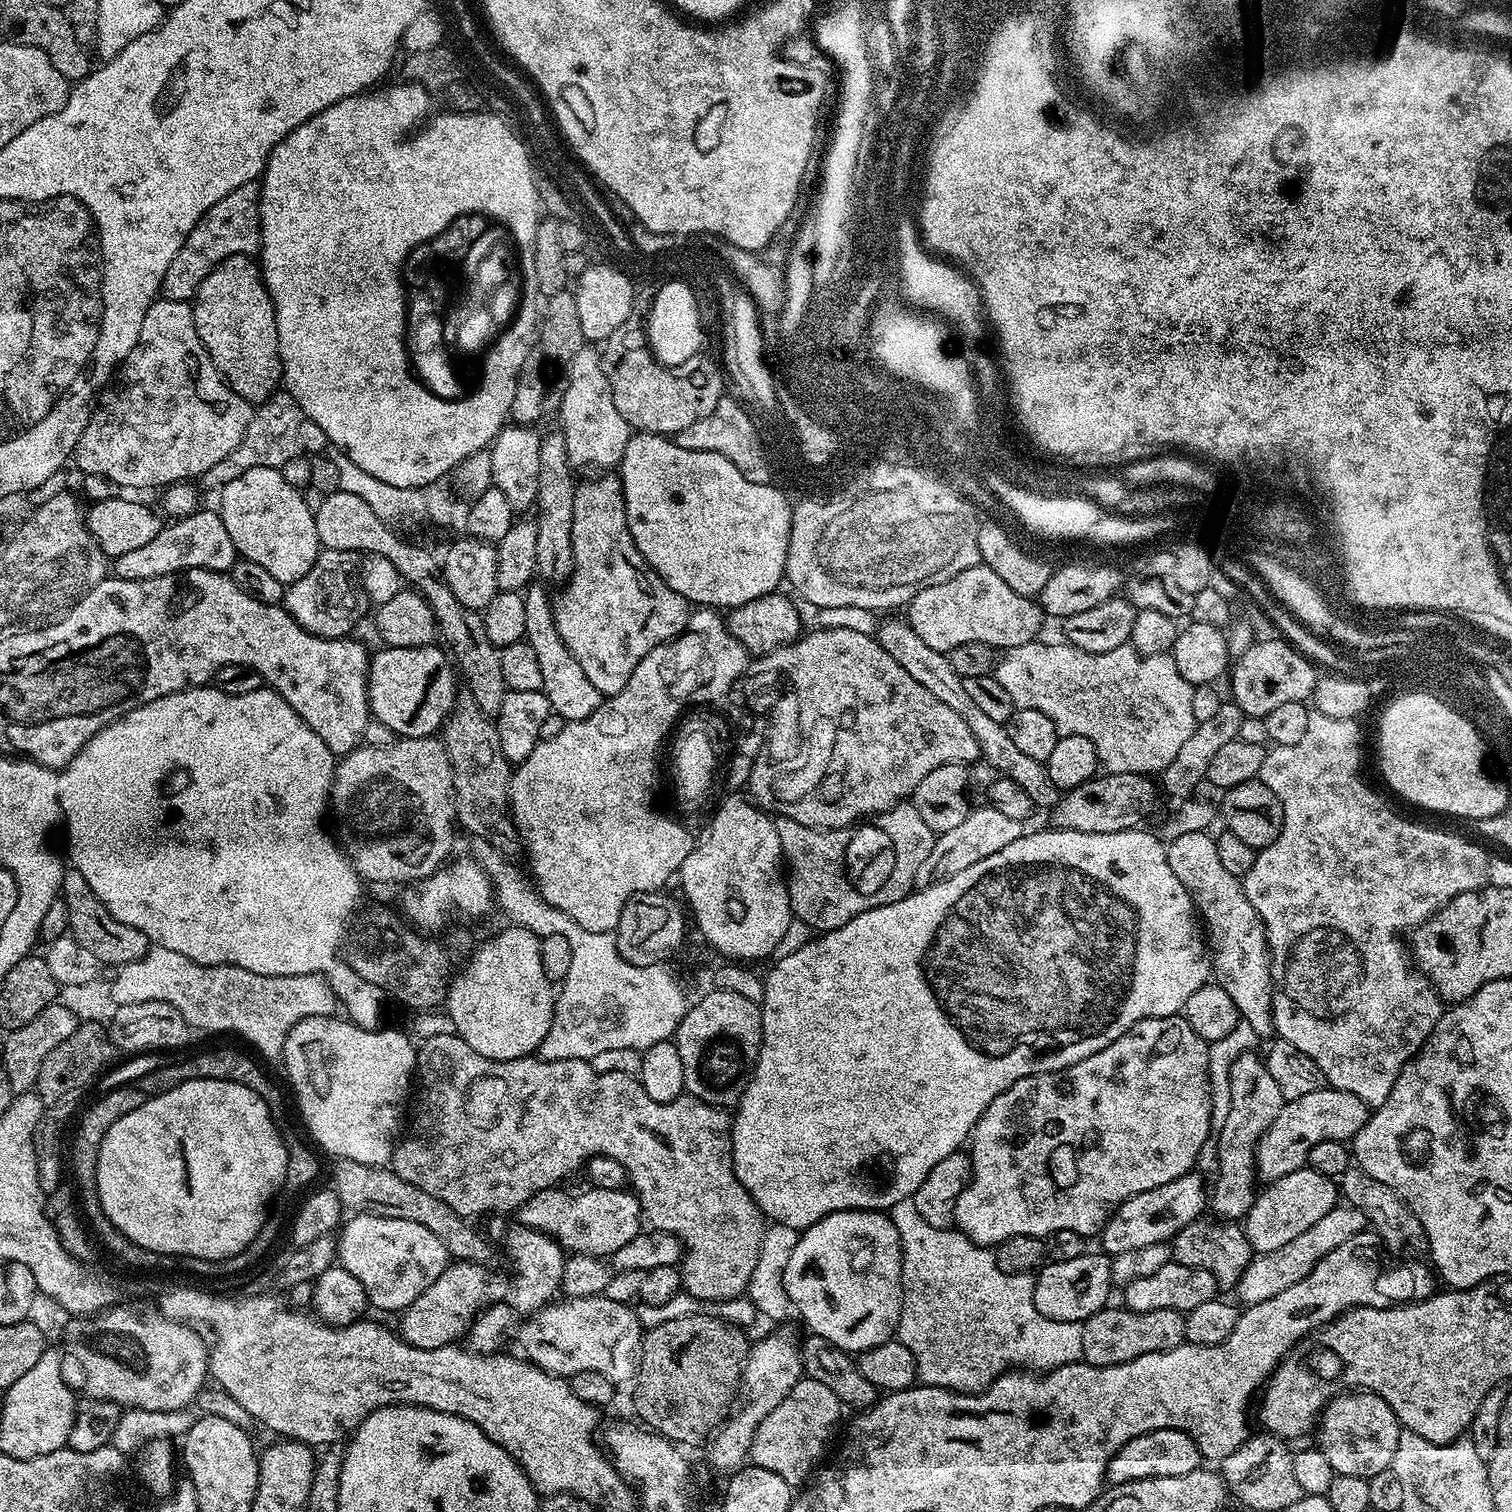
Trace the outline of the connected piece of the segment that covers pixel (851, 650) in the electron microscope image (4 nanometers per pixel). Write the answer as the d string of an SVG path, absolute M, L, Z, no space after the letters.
M820 628L811 630L807 635L807 640L802 644L797 644L796 648L780 652L774 661L774 668L777 673L786 675L788 680L792 680L791 687L788 688L788 695L785 696L783 703L780 704L781 710L779 723L782 724L780 731L784 738L784 747L772 747L772 765L756 768L753 773L753 782L747 788L751 799L756 807L764 809L769 814L775 814L777 817L785 816L794 822L802 822L802 826L811 828L847 828L863 821L865 818L875 818L881 812L890 811L894 805L907 801L911 797L912 791L930 774L930 770L938 770L938 766L947 764L966 764L972 765L981 759L980 747L970 734L970 726L950 710L950 706L944 705L939 698L934 698L926 686L921 686L886 650L882 650L880 641L875 635L859 632L856 628Z

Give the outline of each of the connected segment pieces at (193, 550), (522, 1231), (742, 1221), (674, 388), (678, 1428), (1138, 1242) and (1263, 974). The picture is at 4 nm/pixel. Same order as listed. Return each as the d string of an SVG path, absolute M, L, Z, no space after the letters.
M207 506L165 523L162 530L151 542L145 542L135 550L115 557L110 564L110 572L118 580L141 580L142 578L158 578L162 574L185 572L191 568L201 568L211 572L231 573L236 565L238 553L230 533L226 530L226 522L222 522L219 511L212 512Z
M519 1222L513 1225L508 1232L508 1256L516 1263L516 1285L512 1288L511 1282L502 1273L491 1272L488 1264L472 1264L468 1260L449 1263L448 1268L442 1270L438 1278L434 1278L434 1283L426 1286L426 1290L422 1290L422 1294L418 1294L418 1298L414 1298L414 1302L399 1313L398 1335L400 1339L419 1348L444 1348L447 1344L463 1341L472 1327L472 1321L491 1305L507 1302L517 1313L531 1314L540 1311L557 1299L561 1291L562 1270L566 1259L565 1250L556 1240L538 1229L528 1228Z
M455 1031L450 1034L438 1034L434 1038L423 1041L416 1053L416 1076L420 1101L416 1108L420 1117L412 1124L412 1129L392 1149L390 1167L410 1186L418 1190L426 1190L426 1194L434 1194L434 1198L442 1198L450 1210L465 1218L480 1216L483 1212L510 1212L517 1209L540 1190L557 1187L558 1180L564 1180L571 1172L580 1172L582 1165L592 1156L609 1156L617 1159L625 1167L631 1187L639 1197L640 1211L643 1219L648 1220L658 1232L669 1232L677 1236L686 1249L678 1267L681 1271L680 1283L685 1293L689 1292L696 1300L732 1300L735 1296L743 1297L748 1290L750 1274L754 1274L754 1265L758 1263L758 1250L762 1250L762 1238L766 1227L766 1217L754 1202L754 1198L738 1182L736 1172L732 1169L732 1116L723 1108L715 1108L712 1104L702 1102L696 1096L683 1094L670 1102L654 1102L646 1090L640 1085L637 1077L621 1072L599 1072L594 1070L591 1062L586 1060L541 1060L539 1055L523 1056L513 1060L491 1060L482 1058L478 1050L470 1050L461 1036Z
M603 343L603 364L610 378L610 394L614 394L614 406L629 428L636 432L652 432L656 436L675 437L678 430L706 418L714 406L725 399L726 380L721 376L644 376L634 360L624 358L620 344Z
M704 1312L676 1316L673 1320L654 1325L652 1329L649 1327L643 1333L640 1368L634 1379L636 1389L632 1392L632 1404L637 1414L651 1431L660 1433L677 1446L707 1441L734 1411L742 1388L744 1359L748 1357L749 1347L750 1339L742 1329Z
M1193 1170L1182 1174L1182 1178L1174 1178L1174 1182L1166 1182L1166 1186L1154 1186L1154 1190L1146 1190L1122 1202L1098 1234L1099 1247L1113 1258L1128 1250L1171 1241L1182 1229L1190 1226L1190 1222L1205 1215L1210 1204L1210 1192L1204 1189L1204 1180L1200 1172Z
M1207 831L1182 834L1177 840L1167 845L1170 870L1178 874L1178 882L1186 886L1192 895L1192 902L1196 906L1199 919L1202 921L1203 931L1206 933L1206 943L1212 962L1212 976L1215 983L1230 994L1234 1006L1238 1006L1241 1021L1248 1024L1247 1031L1257 1038L1271 1037L1276 1031L1272 1017L1272 953L1268 947L1268 935L1259 914L1250 906L1250 898L1246 898L1241 877L1229 874L1218 858L1215 839Z

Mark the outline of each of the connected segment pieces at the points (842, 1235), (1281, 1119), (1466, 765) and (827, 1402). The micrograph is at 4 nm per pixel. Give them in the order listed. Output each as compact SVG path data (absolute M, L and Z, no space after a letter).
M887 1211L835 1212L797 1235L794 1254L786 1262L784 1285L789 1305L804 1319L807 1331L826 1338L849 1354L859 1354L896 1336L902 1314L902 1242Z
M1331 1086L1314 1090L1303 1098L1287 1101L1284 1108L1274 1118L1274 1122L1256 1143L1256 1170L1259 1179L1271 1182L1294 1174L1294 1170L1305 1167L1310 1146L1323 1140L1351 1141L1362 1130L1370 1115L1369 1105L1349 1092Z
M1427 695L1408 696L1388 710L1380 716L1380 772L1402 799L1432 812L1445 812L1449 818L1468 812L1468 800L1472 800L1472 815L1468 818L1472 822L1486 819L1484 812L1498 814L1510 803L1509 789L1499 779L1488 784L1480 770L1480 740L1476 740L1476 732L1460 716L1452 716L1444 704L1428 700Z
M811 1378L800 1379L790 1394L786 1394L786 1398L782 1398L782 1402L778 1402L766 1418L762 1418L752 1439L751 1463L773 1471L791 1486L803 1485L809 1479L807 1476L815 1470L816 1463L827 1454L828 1443L840 1420L840 1411L840 1399L826 1390L822 1382Z

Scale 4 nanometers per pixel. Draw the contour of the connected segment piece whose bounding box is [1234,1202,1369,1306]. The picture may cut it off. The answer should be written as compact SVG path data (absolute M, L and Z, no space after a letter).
M1347 1202L1341 1203L1332 1208L1330 1214L1325 1214L1319 1222L1314 1222L1310 1230L1305 1230L1303 1234L1298 1234L1298 1238L1286 1242L1286 1246L1253 1255L1242 1278L1236 1283L1235 1299L1241 1305L1247 1306L1266 1302L1266 1298L1274 1298L1274 1294L1282 1294L1282 1290L1294 1286L1294 1282L1302 1282L1302 1278L1306 1278L1306 1274L1310 1274L1310 1270L1314 1270L1314 1266L1318 1266L1318 1262L1322 1262L1322 1258L1326 1258L1330 1250L1338 1250L1342 1242L1350 1242L1350 1238L1354 1238L1368 1227L1368 1220L1362 1214L1362 1210L1352 1207Z

